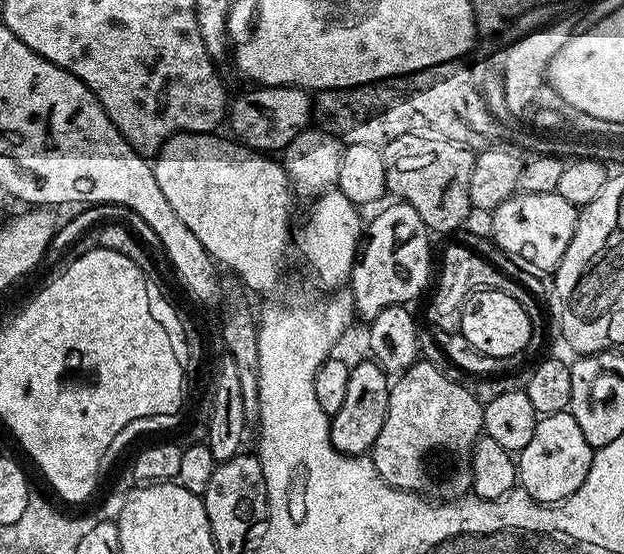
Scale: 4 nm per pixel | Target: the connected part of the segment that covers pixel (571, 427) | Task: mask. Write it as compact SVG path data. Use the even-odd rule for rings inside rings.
M569 410L543 415L536 425L536 433L532 433L532 441L517 452L517 482L521 490L527 491L538 503L557 505L584 485L594 452L595 448L590 447L583 430L576 425L576 417L572 417Z

